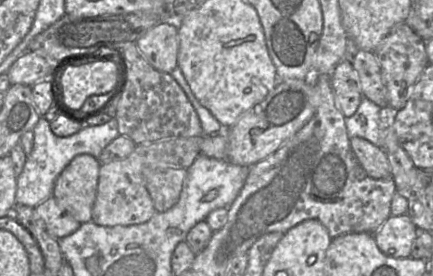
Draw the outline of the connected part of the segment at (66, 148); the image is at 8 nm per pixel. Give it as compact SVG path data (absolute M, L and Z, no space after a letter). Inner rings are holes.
M41 116L33 132L34 148L27 156L24 168L17 178L16 191L16 204L33 208L53 197L56 179L74 157L80 154L90 154L99 158L105 147L120 135L116 118L111 118L110 121L101 125L84 124L77 133L67 137L59 137L52 132L50 122Z

